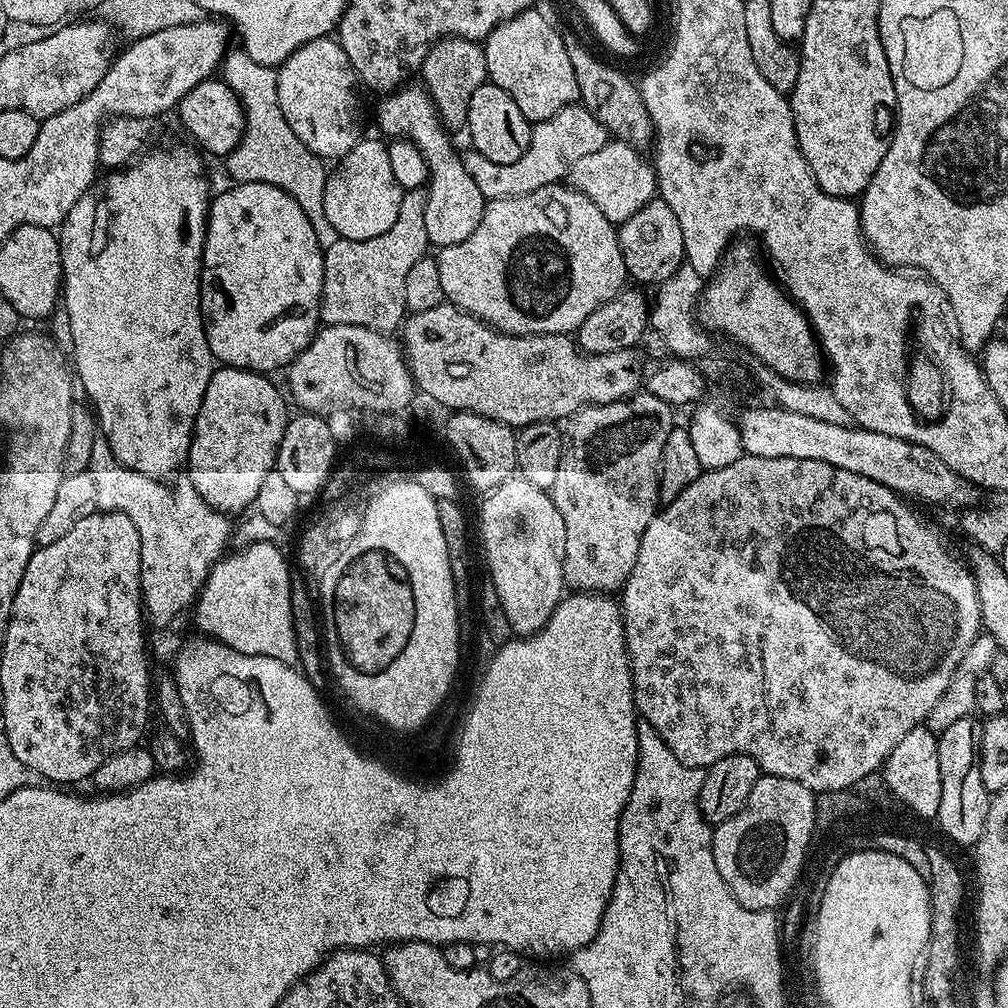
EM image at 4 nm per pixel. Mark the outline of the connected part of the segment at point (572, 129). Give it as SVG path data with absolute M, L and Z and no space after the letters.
M577 102L558 110L554 118L532 124L530 146L526 146L526 154L522 154L518 162L499 164L483 158L468 158L464 160L464 165L466 174L470 174L478 190L482 190L485 201L518 198L522 194L542 190L542 186L561 183L578 158L586 158L586 154L594 154L594 150L602 150L609 139L610 133L602 126L602 122L598 122L583 103Z

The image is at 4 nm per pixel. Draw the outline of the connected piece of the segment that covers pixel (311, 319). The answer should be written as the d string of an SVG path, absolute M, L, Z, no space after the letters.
M246 182L245 184L233 183L232 188L211 197L208 206L208 223L203 229L204 233L204 263L200 265L200 309L204 312L204 331L208 334L208 345L213 357L221 365L229 368L245 368L248 372L272 374L275 368L287 369L302 350L316 336L321 327L320 295L322 294L322 278L324 277L324 249L321 248L318 238L314 234L314 226L310 226L310 218L278 186L270 186L266 182Z

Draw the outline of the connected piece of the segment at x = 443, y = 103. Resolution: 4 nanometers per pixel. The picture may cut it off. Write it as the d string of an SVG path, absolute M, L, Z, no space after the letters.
M446 36L432 46L426 54L424 65L418 69L422 87L434 102L440 121L449 130L467 129L468 115L470 114L470 97L474 90L488 80L486 70L486 54L477 41L467 40L461 36Z

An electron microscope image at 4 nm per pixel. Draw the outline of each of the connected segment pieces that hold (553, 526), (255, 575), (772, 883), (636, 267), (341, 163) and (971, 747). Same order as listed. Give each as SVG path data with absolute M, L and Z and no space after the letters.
M519 474L493 488L483 500L484 505L480 508L480 536L484 539L484 556L488 559L488 572L492 575L489 576L490 583L497 591L502 610L508 619L509 629L520 638L532 636L543 630L550 614L554 614L566 592L566 525L562 523L562 514L558 514L558 506L554 506L551 495L545 489L526 482Z
M263 540L241 547L240 552L225 554L210 570L199 596L194 601L196 624L205 637L217 640L242 654L274 658L283 664L295 665L300 656L296 641L296 620L292 617L292 576L288 573L288 560L280 553L279 543Z
M761 775L742 810L712 828L714 866L718 866L718 874L722 874L726 886L742 906L759 912L779 909L789 899L800 876L815 829L814 793L802 782Z
M654 198L646 206L642 206L638 214L630 214L630 218L626 218L626 222L619 225L618 235L626 270L633 281L637 280L637 285L659 286L685 263L682 226L678 226L674 210L670 210L664 200Z
M362 138L348 154L338 160L335 165L337 168L333 167L328 173L322 206L326 206L326 219L329 220L330 226L334 226L336 235L341 240L378 238L378 234L386 234L390 230L390 226L394 226L394 218L398 218L398 210L404 192L394 179L388 144L383 139L380 140Z
M967 716L954 722L954 726L946 726L946 730L938 736L938 762L942 770L942 802L938 823L956 844L975 845L986 826L990 793L986 786L982 786L980 769L980 739L983 733L981 721Z

